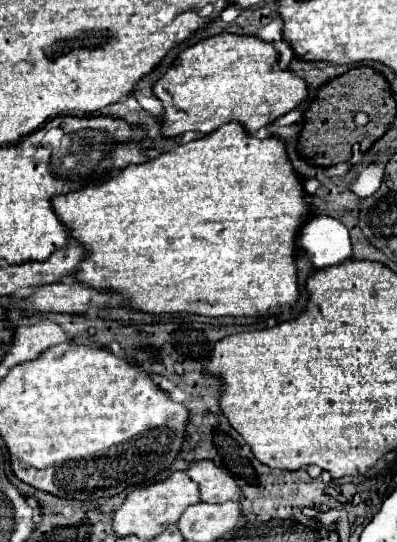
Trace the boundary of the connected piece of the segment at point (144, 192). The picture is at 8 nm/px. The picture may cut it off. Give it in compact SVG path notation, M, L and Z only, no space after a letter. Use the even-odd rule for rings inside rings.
M226 123L214 133L190 141L186 145L178 145L174 151L162 153L140 165L128 165L120 171L118 177L112 177L100 185L88 185L84 191L68 193L54 197L52 205L60 215L60 221L72 229L72 237L88 247L88 255L82 261L76 277L80 283L86 283L94 289L112 289L120 293L124 299L130 299L132 309L148 311L148 313L198 313L206 317L224 317L224 315L278 315L284 309L290 309L298 299L298 235L306 219L310 217L310 203L304 191L300 175L294 171L292 161L286 153L286 143L280 137L256 139L250 135L240 123Z

